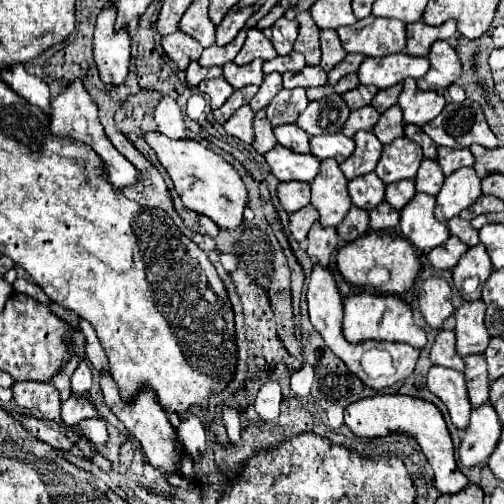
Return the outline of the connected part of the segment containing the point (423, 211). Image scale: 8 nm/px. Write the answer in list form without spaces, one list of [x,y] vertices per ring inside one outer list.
[[[416,193],[414,199],[400,211],[400,229],[404,237],[418,249],[430,251],[450,237],[450,231],[444,223],[438,223],[434,217],[436,199],[426,193]]]

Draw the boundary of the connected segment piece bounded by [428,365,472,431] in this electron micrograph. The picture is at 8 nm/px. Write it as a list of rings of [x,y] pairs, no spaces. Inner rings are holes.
[[[434,365],[428,371],[428,391],[444,401],[456,429],[462,431],[468,427],[472,405],[468,401],[464,373]]]

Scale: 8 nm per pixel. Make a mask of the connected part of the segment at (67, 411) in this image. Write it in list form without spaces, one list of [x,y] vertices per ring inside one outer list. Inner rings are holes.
[[[72,395],[66,403],[62,403],[62,421],[66,425],[76,425],[90,417],[98,417],[96,403],[90,397]]]

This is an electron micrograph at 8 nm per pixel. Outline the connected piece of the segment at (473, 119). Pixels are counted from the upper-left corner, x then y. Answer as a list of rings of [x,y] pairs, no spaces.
[[[470,99],[462,103],[448,103],[436,119],[422,127],[422,131],[436,145],[452,149],[470,147],[474,143],[486,149],[498,147],[498,139],[490,131],[480,105]]]

